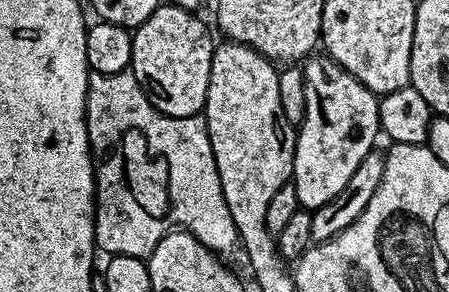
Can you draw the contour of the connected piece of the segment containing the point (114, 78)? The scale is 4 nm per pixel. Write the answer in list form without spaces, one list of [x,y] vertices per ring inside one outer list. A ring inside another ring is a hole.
[[[132,71],[121,72],[119,74],[99,74],[90,72],[89,75],[89,94],[85,104],[85,122],[89,132],[89,151],[93,154],[93,180],[95,182],[95,220],[93,222],[93,235],[95,245],[106,255],[117,254],[119,256],[133,256],[142,259],[148,258],[151,251],[167,234],[174,232],[178,227],[182,230],[195,235],[199,243],[203,243],[209,250],[218,255],[226,255],[233,248],[238,248],[239,238],[235,219],[231,219],[231,211],[227,211],[227,203],[223,199],[223,187],[219,183],[219,171],[215,167],[215,155],[211,151],[211,139],[207,131],[207,123],[204,116],[195,117],[168,117],[165,113],[158,111],[147,99],[143,87],[135,79]]]

